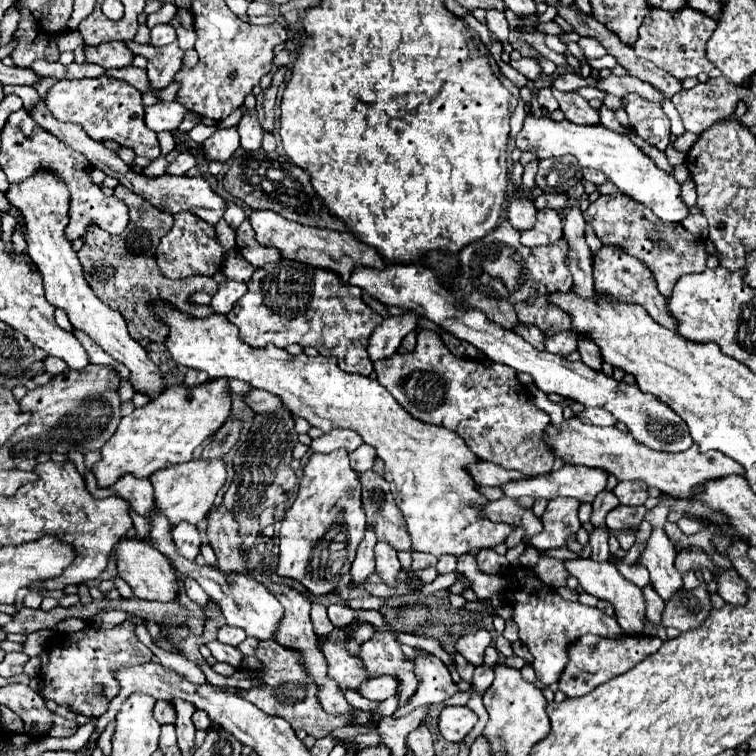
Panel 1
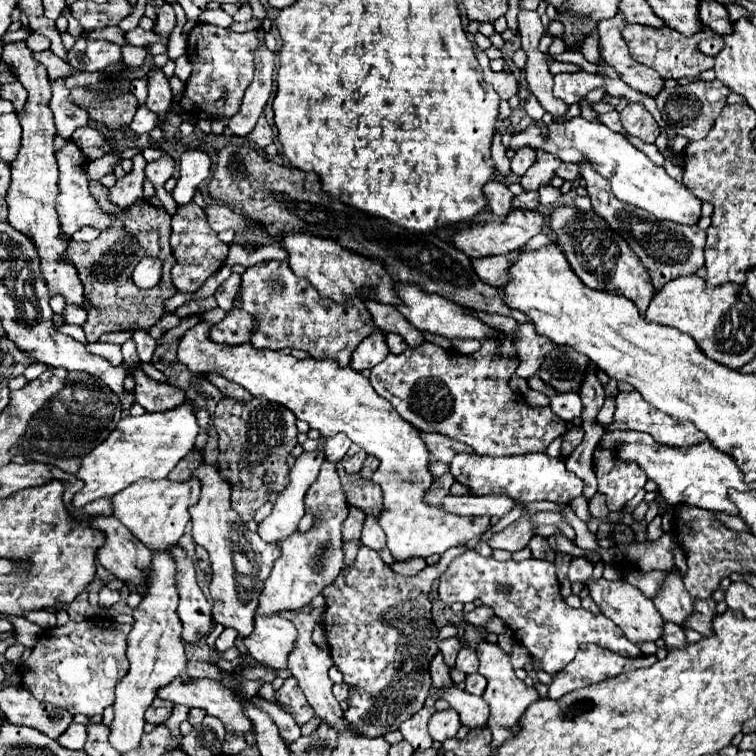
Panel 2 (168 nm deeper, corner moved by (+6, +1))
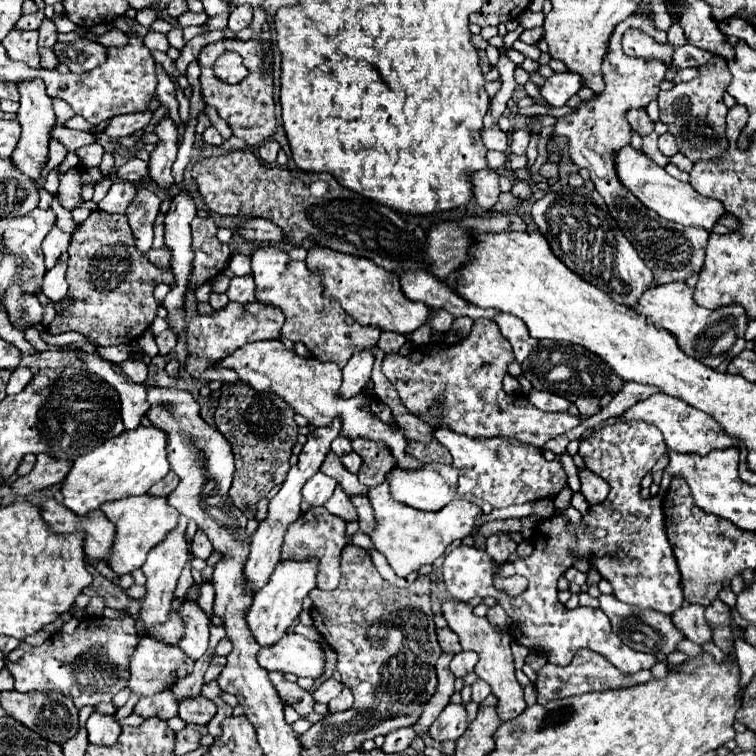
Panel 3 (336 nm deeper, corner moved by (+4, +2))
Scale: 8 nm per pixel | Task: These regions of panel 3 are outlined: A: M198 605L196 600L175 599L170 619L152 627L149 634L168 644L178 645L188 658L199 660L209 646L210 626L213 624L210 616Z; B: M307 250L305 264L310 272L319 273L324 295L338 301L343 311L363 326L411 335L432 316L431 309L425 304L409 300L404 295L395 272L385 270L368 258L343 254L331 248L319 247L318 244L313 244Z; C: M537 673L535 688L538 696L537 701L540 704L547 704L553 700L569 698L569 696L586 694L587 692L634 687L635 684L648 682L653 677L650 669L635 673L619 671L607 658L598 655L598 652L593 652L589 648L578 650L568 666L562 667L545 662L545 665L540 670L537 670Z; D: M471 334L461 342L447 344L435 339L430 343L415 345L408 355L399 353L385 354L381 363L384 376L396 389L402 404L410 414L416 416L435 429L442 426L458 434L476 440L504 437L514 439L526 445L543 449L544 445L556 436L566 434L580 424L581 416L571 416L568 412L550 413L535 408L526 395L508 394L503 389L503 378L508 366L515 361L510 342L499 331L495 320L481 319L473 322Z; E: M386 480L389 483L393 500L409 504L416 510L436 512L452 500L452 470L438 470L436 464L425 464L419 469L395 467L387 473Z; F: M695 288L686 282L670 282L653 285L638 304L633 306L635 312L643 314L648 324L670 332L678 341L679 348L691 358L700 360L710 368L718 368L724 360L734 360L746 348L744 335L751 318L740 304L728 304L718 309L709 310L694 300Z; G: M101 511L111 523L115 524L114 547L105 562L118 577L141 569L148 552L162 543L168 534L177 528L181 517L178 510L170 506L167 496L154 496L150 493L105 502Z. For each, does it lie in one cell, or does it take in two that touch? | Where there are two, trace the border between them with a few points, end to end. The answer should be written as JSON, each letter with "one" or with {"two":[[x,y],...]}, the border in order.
{"A":{"two":[[180,600],[176,613],[181,620],[183,634],[178,644]]},"B":"one","C":"one","D":"one","E":"one","F":"one","G":"one"}

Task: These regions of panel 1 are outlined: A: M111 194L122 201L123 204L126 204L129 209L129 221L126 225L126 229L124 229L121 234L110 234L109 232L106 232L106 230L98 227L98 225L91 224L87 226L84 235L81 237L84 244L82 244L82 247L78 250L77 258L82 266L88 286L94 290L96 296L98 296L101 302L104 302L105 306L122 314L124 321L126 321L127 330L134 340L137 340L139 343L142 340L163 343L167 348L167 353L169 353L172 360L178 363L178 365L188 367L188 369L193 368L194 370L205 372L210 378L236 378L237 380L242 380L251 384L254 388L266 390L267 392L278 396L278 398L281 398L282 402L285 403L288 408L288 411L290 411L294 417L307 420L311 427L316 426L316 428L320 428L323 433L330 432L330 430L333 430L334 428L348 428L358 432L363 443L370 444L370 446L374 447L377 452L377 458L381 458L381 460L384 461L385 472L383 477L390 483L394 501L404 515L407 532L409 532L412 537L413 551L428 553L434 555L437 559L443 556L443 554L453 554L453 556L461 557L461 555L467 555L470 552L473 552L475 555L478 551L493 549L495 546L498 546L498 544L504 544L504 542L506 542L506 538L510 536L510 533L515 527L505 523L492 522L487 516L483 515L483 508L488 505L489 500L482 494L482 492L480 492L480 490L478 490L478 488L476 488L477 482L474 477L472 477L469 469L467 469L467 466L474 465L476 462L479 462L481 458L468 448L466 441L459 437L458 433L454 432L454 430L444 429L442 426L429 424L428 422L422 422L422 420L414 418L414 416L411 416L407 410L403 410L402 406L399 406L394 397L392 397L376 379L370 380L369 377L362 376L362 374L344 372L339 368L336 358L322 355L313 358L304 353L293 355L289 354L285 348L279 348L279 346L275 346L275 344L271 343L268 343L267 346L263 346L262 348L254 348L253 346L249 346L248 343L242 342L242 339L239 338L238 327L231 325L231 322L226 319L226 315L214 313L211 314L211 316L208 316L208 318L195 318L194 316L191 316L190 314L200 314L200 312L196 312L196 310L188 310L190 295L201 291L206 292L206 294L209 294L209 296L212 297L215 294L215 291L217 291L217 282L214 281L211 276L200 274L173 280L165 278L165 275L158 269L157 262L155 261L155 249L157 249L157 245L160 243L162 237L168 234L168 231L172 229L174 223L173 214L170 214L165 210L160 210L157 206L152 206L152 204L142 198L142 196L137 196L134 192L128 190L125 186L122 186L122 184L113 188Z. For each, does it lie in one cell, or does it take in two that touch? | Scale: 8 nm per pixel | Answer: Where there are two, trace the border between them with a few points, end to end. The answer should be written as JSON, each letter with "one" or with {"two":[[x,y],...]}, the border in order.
{"A":{"two":[[189,314],[161,297],[152,298],[147,303],[149,312],[166,328],[163,343]]}}

